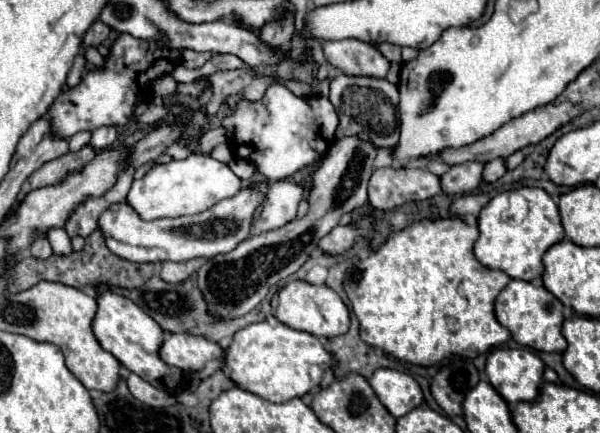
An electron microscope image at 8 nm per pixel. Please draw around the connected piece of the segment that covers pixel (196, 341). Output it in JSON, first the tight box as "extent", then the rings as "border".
{"extent":[159,333,223,373],"border":[[[165,333],[159,357],[171,367],[199,373],[209,359],[221,359],[223,349],[213,341],[189,333]]]}

